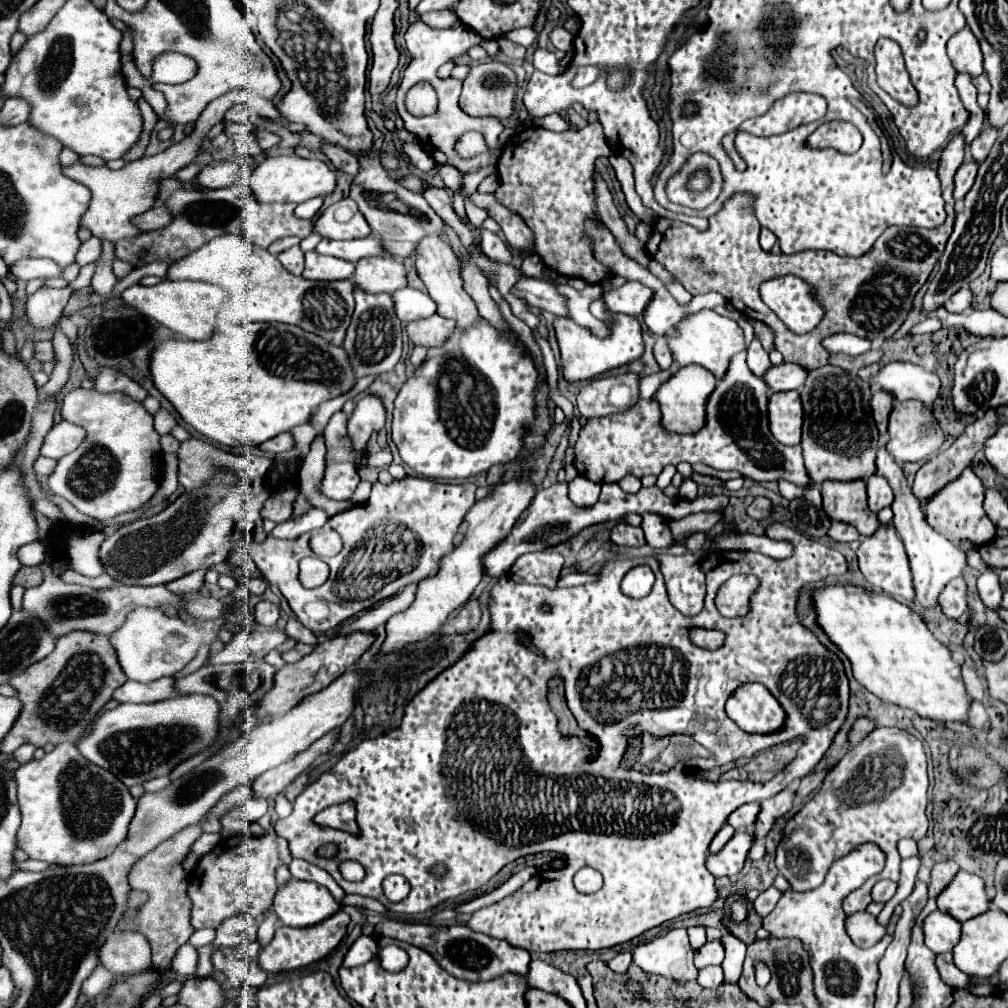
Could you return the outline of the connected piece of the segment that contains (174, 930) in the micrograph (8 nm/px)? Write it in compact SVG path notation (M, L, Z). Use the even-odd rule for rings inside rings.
M205 819L181 829L177 835L163 841L157 849L149 851L149 855L139 859L133 865L133 871L129 873L129 885L133 889L143 889L149 893L149 901L145 903L145 907L141 907L141 911L137 915L137 925L139 925L139 933L143 933L151 943L153 969L159 973L167 971L171 967L171 959L173 959L175 951L183 943L187 943L195 931L189 923L191 899L187 897L187 873L181 867L181 863L187 857L189 847L203 833L203 829L201 829L203 821Z

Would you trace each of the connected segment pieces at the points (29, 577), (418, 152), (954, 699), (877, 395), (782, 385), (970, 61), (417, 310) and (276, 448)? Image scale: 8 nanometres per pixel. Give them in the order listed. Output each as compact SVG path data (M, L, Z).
M21 567L13 579L13 585L23 585L25 589L29 589L29 587L41 585L41 579L43 579L43 573L39 567Z
M407 143L405 147L403 147L403 153L411 159L411 163L417 167L417 169L421 169L423 173L427 173L427 171L431 171L433 169L433 165L435 165L435 161L433 161L433 157L421 147L421 145L413 145L413 143Z
M853 585L823 587L813 593L813 605L817 609L817 623L829 635L829 639L849 657L853 665L853 675L865 689L869 689L873 695L877 695L883 701L913 709L917 715L933 719L947 727L967 723L971 699L961 679L961 665L953 659L949 647L937 641L937 637L927 627L923 617L917 615L909 605L889 595L877 591L865 591Z
M875 391L871 397L871 413L875 419L875 425L879 429L879 435L885 439L887 433L887 415L891 411L893 405L893 397L885 395L885 391Z
M781 363L771 365L761 379L771 391L789 391L789 389L801 389L801 383L805 383L807 371L795 363Z
M969 29L959 31L947 41L947 55L959 73L969 73L977 77L983 73L981 69L981 49L975 35Z
M403 287L403 289L395 291L391 297L395 303L395 315L405 323L413 321L413 319L423 319L425 315L435 313L433 299L419 289Z
M281 433L281 435L277 435L277 437L273 437L273 439L267 439L265 443L261 443L259 445L259 449L261 451L265 451L265 453L283 453L283 451L287 451L287 449L291 449L293 447L293 437L291 437L291 433Z

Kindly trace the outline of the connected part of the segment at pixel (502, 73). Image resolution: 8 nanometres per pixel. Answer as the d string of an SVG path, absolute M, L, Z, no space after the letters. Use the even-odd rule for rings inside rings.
M485 61L471 67L469 75L465 77L459 105L465 113L473 117L489 115L489 117L505 119L513 113L513 99L515 99L515 73L511 71L511 67L499 61Z

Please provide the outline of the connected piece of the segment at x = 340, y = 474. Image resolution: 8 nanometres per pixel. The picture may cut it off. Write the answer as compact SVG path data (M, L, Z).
M329 463L319 483L319 491L335 501L349 501L359 485L359 473L353 463Z

